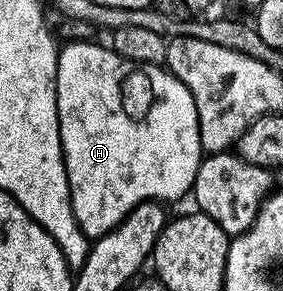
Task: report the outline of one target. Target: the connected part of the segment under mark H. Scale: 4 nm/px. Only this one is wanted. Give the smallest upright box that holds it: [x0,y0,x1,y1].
[56,41,204,241]

